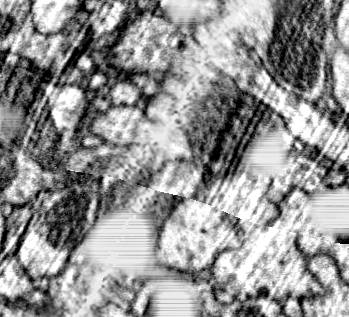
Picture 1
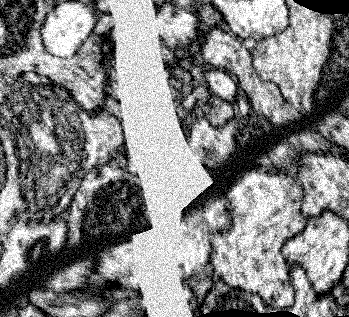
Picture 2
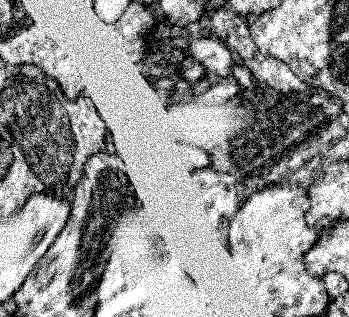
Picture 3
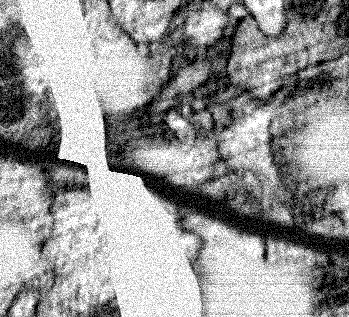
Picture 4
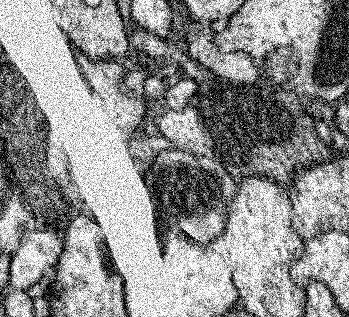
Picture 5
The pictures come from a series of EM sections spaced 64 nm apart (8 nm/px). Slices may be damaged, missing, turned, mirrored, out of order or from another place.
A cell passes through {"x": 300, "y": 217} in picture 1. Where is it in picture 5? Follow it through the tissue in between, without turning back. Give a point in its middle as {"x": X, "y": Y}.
{"x": 326, "y": 259}

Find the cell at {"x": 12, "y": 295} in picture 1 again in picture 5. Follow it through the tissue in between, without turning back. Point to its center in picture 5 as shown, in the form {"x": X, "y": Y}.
{"x": 20, "y": 313}

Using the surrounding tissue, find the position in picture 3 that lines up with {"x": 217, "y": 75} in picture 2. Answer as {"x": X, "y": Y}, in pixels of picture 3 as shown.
{"x": 217, "y": 52}

